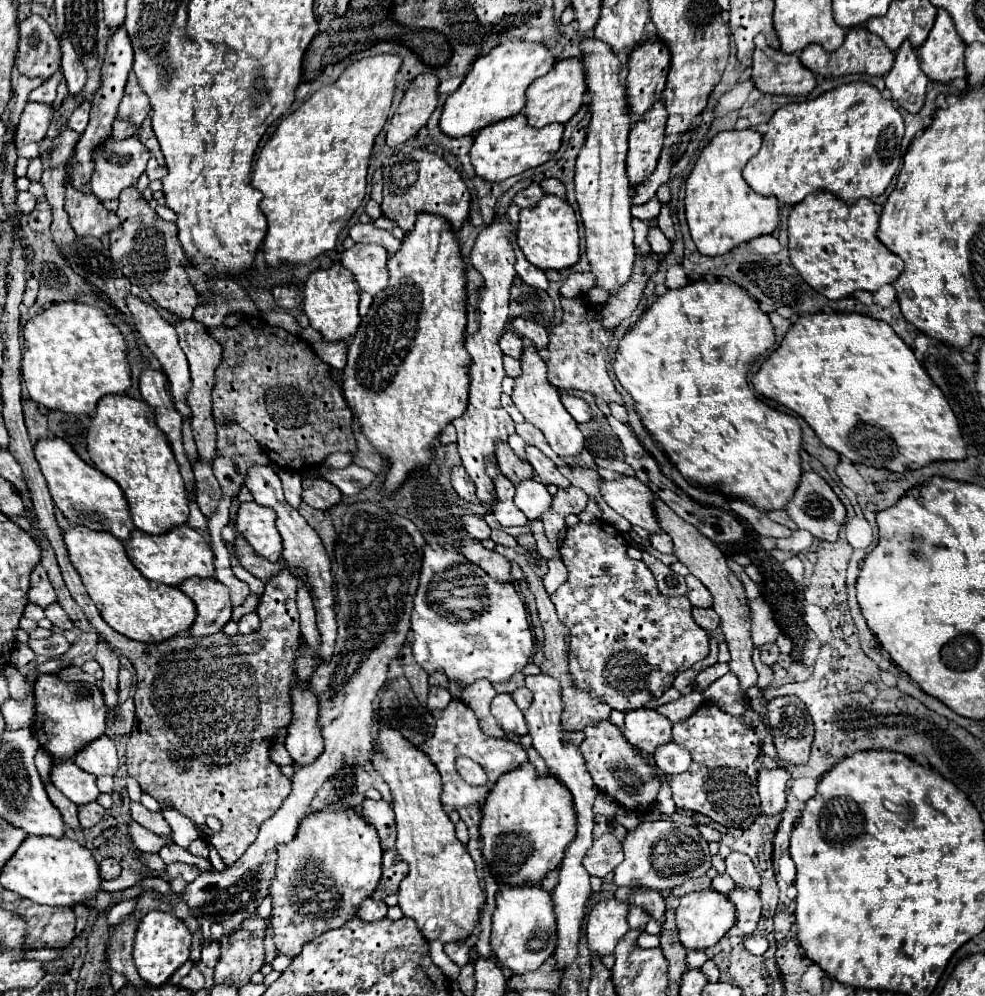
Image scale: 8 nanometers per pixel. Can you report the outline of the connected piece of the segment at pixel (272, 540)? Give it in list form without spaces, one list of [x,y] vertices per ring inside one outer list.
[[[247,501],[239,505],[235,527],[239,535],[253,547],[253,551],[269,561],[281,559],[281,535],[275,527],[273,509],[261,507],[255,501]]]

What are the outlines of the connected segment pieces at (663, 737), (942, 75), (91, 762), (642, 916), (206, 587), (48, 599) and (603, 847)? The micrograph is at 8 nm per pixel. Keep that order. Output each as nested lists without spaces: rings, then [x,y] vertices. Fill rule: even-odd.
[[[633,709],[625,715],[623,735],[633,747],[655,753],[659,745],[671,741],[671,721],[653,709]]]
[[[939,9],[929,37],[917,49],[921,69],[929,79],[943,83],[955,77],[965,77],[967,73],[963,65],[963,51],[965,43],[957,35],[949,13]]]
[[[107,735],[95,739],[93,745],[81,749],[81,753],[77,753],[77,757],[73,761],[83,771],[93,773],[97,777],[99,775],[115,775],[117,773],[117,767],[119,767],[115,743]]]
[[[631,907],[629,909],[629,915],[627,915],[627,921],[629,921],[629,927],[631,929],[645,931],[645,925],[649,921],[649,915],[643,909],[639,909],[639,907]]]
[[[189,577],[179,585],[179,589],[191,597],[197,607],[197,619],[187,631],[191,637],[213,635],[231,619],[233,605],[229,599],[229,589],[217,579]]]
[[[37,565],[31,573],[31,589],[27,593],[27,601],[29,603],[35,603],[43,609],[47,609],[51,603],[57,601],[57,595],[55,595],[55,589],[45,573],[45,569],[41,565]]]
[[[603,835],[595,839],[589,853],[583,857],[585,869],[595,877],[609,875],[621,861],[623,861],[623,849],[613,835]]]

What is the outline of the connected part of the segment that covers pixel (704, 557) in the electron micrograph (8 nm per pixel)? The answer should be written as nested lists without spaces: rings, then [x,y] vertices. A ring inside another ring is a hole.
[[[663,501],[655,503],[655,513],[657,513],[659,521],[661,521],[663,531],[667,531],[667,535],[671,535],[671,539],[673,539],[673,545],[675,545],[673,555],[691,571],[691,575],[701,579],[701,583],[713,595],[713,609],[721,617],[721,629],[723,629],[725,643],[729,645],[729,653],[731,653],[729,669],[739,677],[741,693],[743,693],[743,699],[745,699],[745,713],[741,715],[741,719],[745,721],[745,725],[755,729],[761,723],[761,715],[751,707],[751,699],[747,697],[747,689],[757,685],[759,673],[757,673],[757,669],[753,665],[753,659],[751,659],[751,653],[753,653],[753,643],[751,643],[751,609],[749,609],[749,603],[747,603],[747,595],[745,595],[743,583],[727,567],[727,557],[723,555],[723,551],[711,539],[707,539],[693,525],[689,525],[681,517],[677,517],[673,513],[673,509],[669,509]]]

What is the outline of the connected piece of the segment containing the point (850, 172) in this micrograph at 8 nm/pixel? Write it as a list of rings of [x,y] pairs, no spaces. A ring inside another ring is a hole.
[[[855,81],[825,91],[817,99],[787,103],[777,109],[767,123],[761,151],[745,165],[743,177],[755,193],[775,195],[781,203],[795,205],[815,191],[829,191],[845,203],[855,203],[861,197],[877,197],[891,183],[893,175],[901,165],[901,139],[903,139],[903,117],[897,111],[897,103],[887,99],[879,89],[869,83]]]

